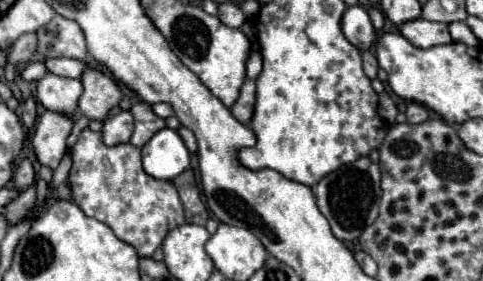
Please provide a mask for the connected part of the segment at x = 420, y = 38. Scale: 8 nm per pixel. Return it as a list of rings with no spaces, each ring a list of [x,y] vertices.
[[[415,19],[415,21],[403,23],[401,35],[405,35],[415,47],[421,47],[421,49],[451,43],[447,23],[435,23],[435,21],[427,21],[427,19]]]

